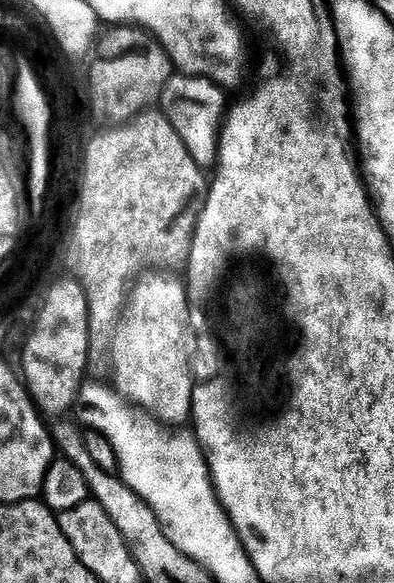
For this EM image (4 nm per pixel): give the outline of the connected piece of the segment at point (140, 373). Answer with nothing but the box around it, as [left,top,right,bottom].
[112,279,193,416]

